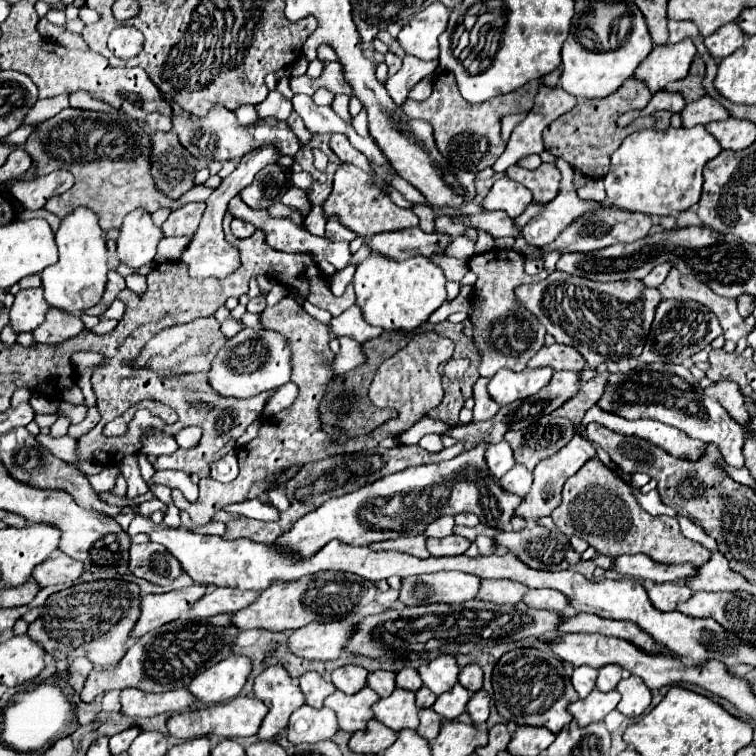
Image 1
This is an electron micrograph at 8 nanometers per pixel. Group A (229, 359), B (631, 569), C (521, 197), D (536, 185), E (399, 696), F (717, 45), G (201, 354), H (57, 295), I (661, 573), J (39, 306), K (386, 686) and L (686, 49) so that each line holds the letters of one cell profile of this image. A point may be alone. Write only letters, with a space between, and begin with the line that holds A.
A
B I
C
D
E
F
G
H
J
K
L

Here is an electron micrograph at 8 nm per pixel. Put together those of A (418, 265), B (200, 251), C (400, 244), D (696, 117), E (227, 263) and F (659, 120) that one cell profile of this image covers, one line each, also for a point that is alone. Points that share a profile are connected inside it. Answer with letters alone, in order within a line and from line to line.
A
B E
C
D
F

